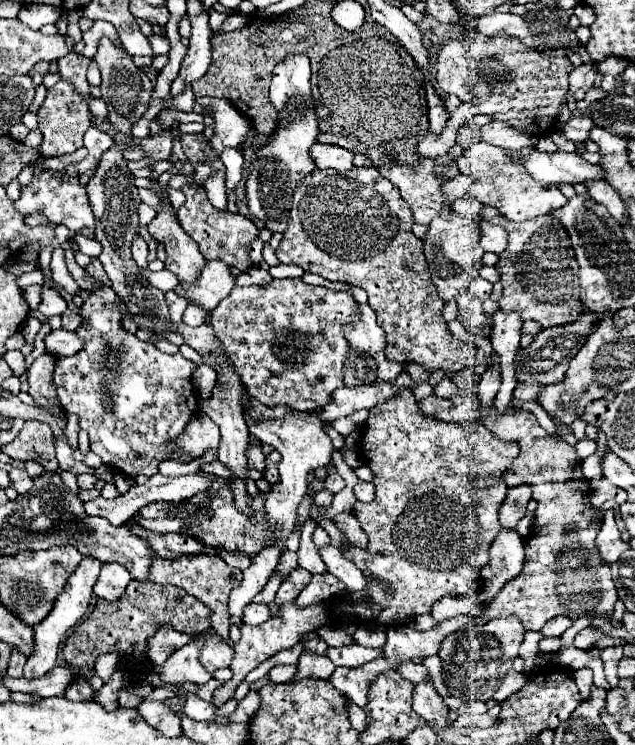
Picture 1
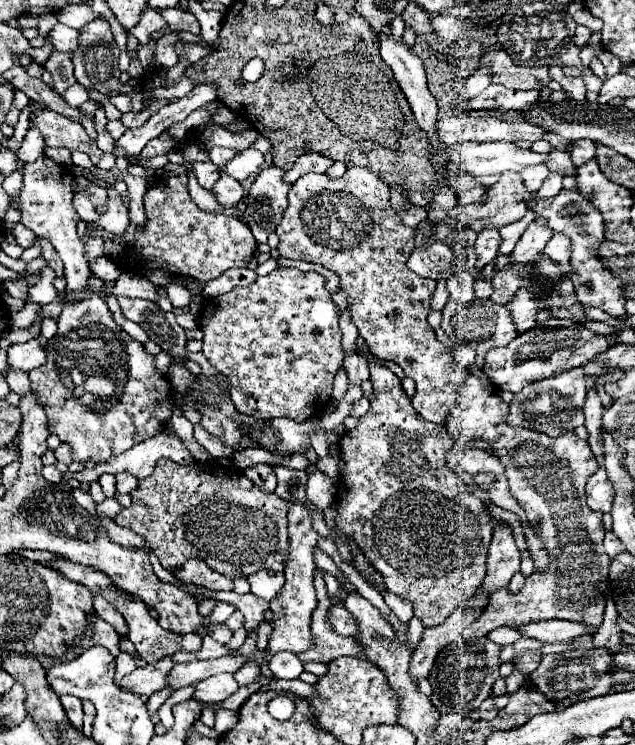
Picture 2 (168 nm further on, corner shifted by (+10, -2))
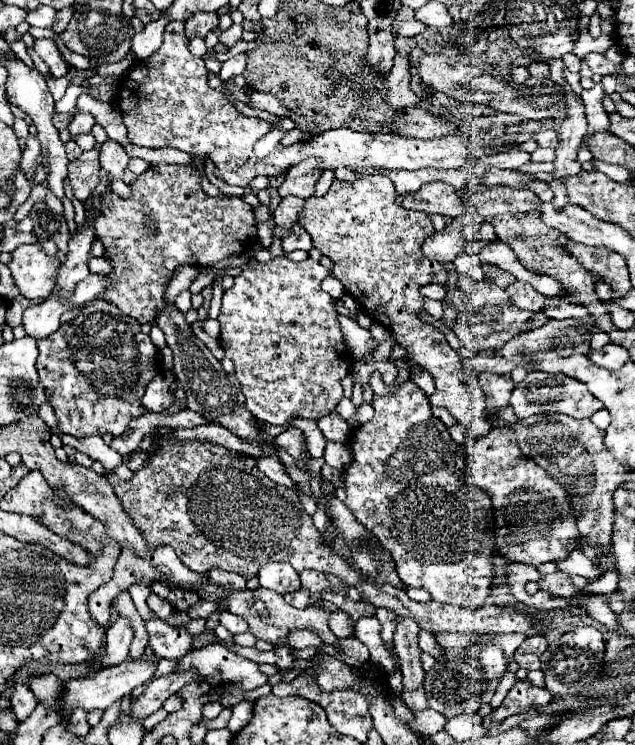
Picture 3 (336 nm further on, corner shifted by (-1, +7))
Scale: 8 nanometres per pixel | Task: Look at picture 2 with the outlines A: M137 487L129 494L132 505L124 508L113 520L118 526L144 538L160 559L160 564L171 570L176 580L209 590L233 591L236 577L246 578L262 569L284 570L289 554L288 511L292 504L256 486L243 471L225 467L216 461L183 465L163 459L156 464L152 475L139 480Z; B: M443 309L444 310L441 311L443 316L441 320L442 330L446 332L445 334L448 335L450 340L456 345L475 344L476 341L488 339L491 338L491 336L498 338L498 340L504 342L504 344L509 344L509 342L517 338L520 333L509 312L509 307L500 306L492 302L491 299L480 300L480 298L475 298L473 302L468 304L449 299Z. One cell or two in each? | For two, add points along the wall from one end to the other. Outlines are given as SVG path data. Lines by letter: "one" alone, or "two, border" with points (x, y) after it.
A: two, border (171, 570), (177, 565), (182, 564), (189, 557), (199, 557), (232, 580)
B: one

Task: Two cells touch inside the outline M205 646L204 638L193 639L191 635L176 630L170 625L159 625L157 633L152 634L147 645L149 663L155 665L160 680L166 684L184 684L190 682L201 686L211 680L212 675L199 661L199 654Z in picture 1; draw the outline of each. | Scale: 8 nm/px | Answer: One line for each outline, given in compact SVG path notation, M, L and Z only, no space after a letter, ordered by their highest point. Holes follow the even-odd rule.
M159 625L157 633L152 634L147 645L149 663L155 668L162 666L178 647L184 646L192 639L191 635L176 630L170 625Z
M204 638L191 639L184 646L170 654L162 666L156 668L160 680L166 684L184 684L190 682L201 686L211 680L212 675L199 661L199 654L205 646Z

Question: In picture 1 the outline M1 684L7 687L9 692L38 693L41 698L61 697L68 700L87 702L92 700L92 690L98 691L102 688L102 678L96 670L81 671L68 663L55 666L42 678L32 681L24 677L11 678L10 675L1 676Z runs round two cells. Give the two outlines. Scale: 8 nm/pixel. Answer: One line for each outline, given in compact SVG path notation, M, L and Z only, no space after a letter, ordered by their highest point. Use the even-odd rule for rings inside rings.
M64 663L63 666L57 665L42 675L42 678L32 681L28 681L24 677L11 678L10 675L3 675L1 676L1 684L7 687L11 693L16 691L30 694L38 693L41 698L49 698L64 696L67 687L75 679L87 680L95 691L100 690L103 685L102 678L98 676L96 670L81 671L68 663Z
M75 679L67 687L64 697L72 701L87 702L92 700L92 690L87 680Z

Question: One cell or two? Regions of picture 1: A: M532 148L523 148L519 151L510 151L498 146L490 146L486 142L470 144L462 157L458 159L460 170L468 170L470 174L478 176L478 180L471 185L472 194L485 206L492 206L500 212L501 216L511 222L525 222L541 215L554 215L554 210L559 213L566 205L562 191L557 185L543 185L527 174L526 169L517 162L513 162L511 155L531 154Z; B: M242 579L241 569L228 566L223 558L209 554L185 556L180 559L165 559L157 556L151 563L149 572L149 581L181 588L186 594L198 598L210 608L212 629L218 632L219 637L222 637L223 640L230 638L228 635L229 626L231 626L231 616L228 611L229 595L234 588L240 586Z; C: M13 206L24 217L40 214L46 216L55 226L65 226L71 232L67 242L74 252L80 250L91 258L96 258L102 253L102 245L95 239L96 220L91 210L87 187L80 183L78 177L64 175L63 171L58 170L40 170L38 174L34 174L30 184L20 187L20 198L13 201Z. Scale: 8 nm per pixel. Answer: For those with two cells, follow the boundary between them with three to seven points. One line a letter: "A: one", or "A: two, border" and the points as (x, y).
A: one
B: one
C: two, border (94, 239), (78, 233), (74, 237), (74, 242), (79, 249)

